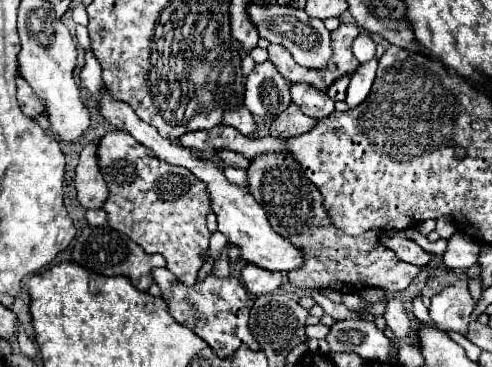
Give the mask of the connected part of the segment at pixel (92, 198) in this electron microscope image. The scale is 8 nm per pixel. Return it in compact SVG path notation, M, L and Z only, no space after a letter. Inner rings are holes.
M96 142L86 144L76 166L76 192L84 208L102 208L108 198L108 186L98 168Z

